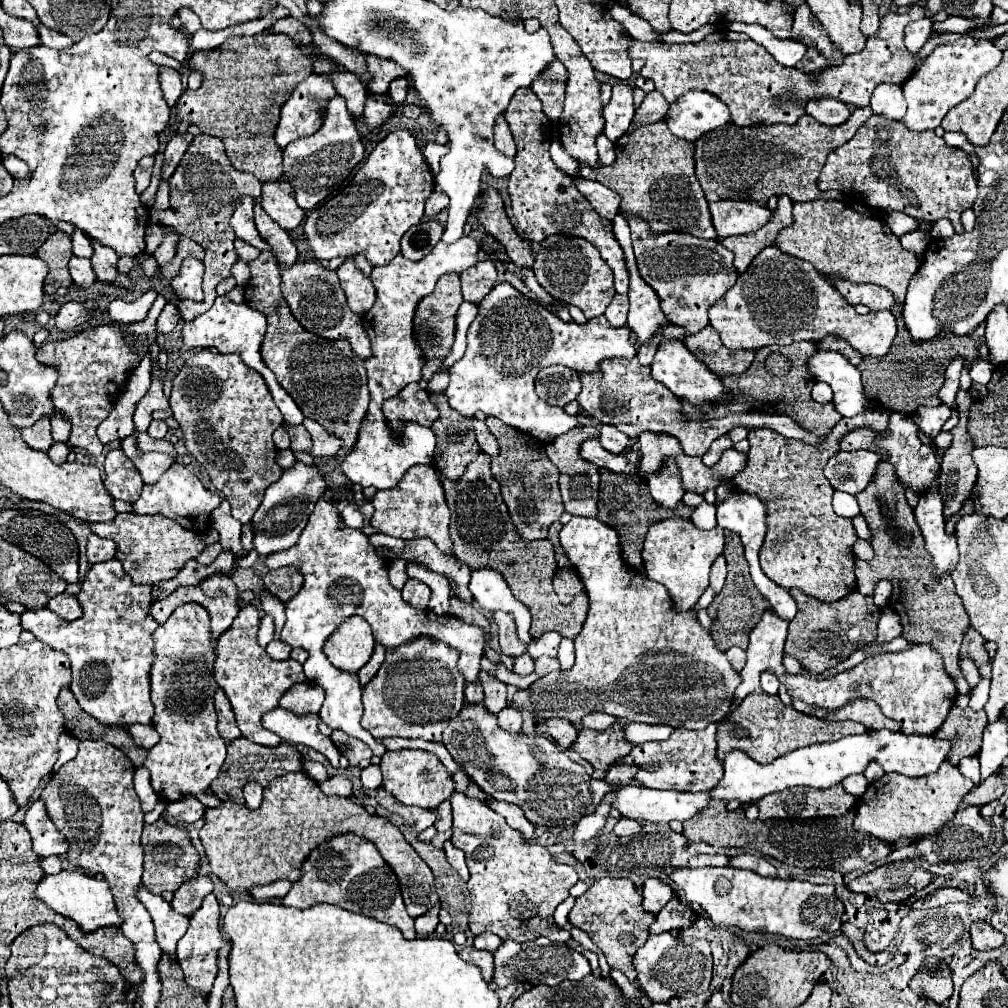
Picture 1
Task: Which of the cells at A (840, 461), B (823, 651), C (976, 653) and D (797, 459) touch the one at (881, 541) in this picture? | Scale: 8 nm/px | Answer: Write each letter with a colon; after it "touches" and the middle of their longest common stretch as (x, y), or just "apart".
A: touches (873, 477)
B: touches (863, 594)
C: touches (961, 641)
D: touches (855, 574)

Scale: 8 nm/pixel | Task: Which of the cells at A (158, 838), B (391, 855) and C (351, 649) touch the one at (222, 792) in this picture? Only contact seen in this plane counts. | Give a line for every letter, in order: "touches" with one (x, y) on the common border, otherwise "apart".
A: apart
B: touches (283, 775)
C: apart

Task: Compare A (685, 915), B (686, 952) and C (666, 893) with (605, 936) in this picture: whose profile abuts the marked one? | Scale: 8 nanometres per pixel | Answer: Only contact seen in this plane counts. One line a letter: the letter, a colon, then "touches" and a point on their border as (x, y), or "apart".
A: touches (651, 924)
B: touches (633, 958)
C: touches (642, 905)

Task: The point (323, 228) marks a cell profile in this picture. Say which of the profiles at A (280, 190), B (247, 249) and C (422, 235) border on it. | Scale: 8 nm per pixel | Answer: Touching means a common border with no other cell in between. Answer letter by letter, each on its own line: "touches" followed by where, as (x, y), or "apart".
A: touches (304, 219)
B: apart
C: touches (405, 232)

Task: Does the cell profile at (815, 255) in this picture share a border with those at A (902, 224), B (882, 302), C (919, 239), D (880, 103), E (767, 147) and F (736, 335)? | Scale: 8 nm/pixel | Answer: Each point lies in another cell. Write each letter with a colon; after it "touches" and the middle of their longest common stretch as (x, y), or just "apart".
A: touches (888, 226)
B: touches (866, 282)
C: touches (907, 249)
D: apart
E: touches (822, 199)
F: touches (801, 259)

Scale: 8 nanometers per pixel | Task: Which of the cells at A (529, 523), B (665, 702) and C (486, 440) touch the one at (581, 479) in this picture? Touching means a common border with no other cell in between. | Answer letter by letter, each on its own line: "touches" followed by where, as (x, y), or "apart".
A: touches (558, 475)
B: touches (584, 516)
C: apart

